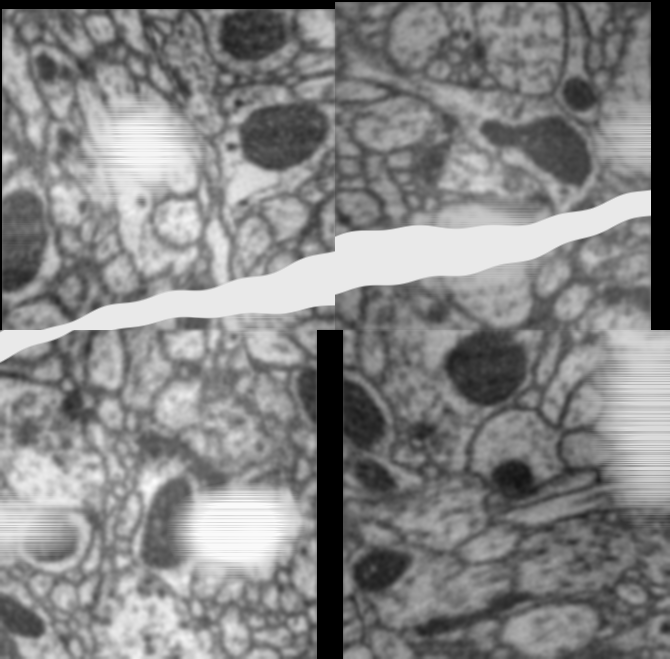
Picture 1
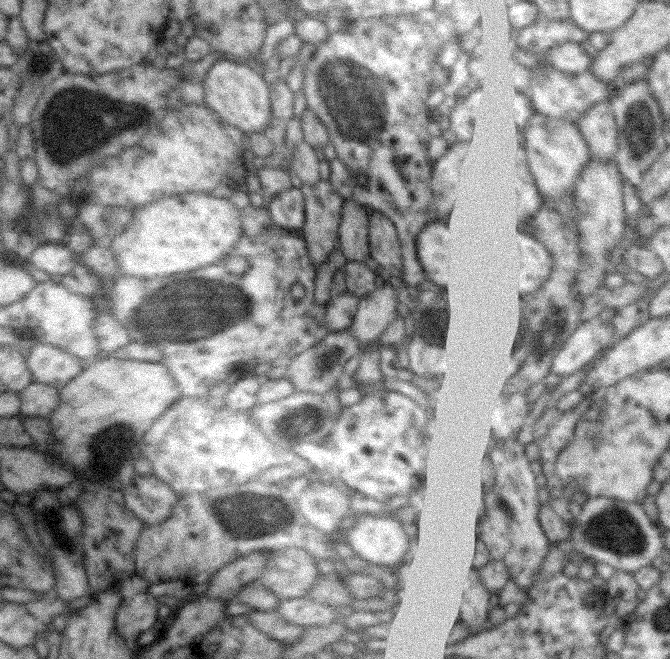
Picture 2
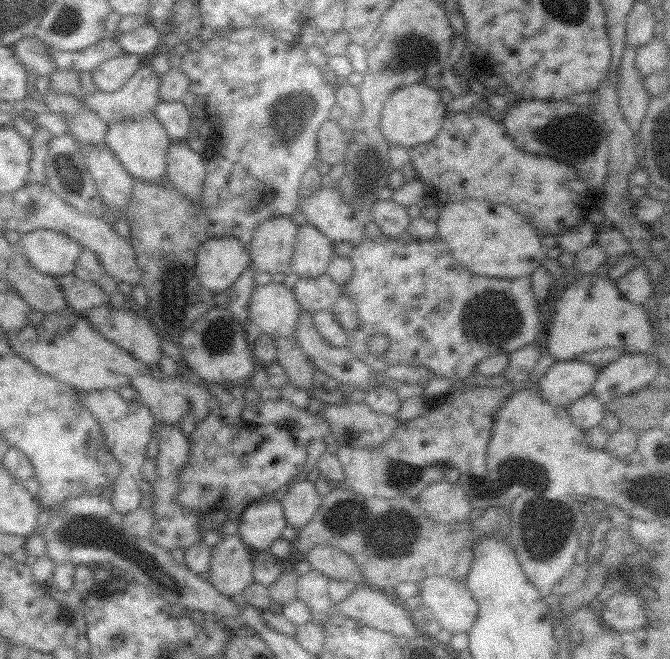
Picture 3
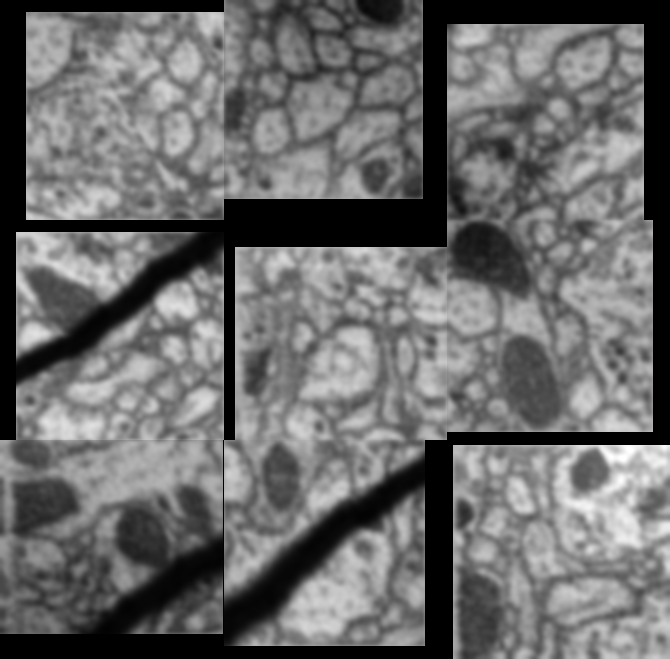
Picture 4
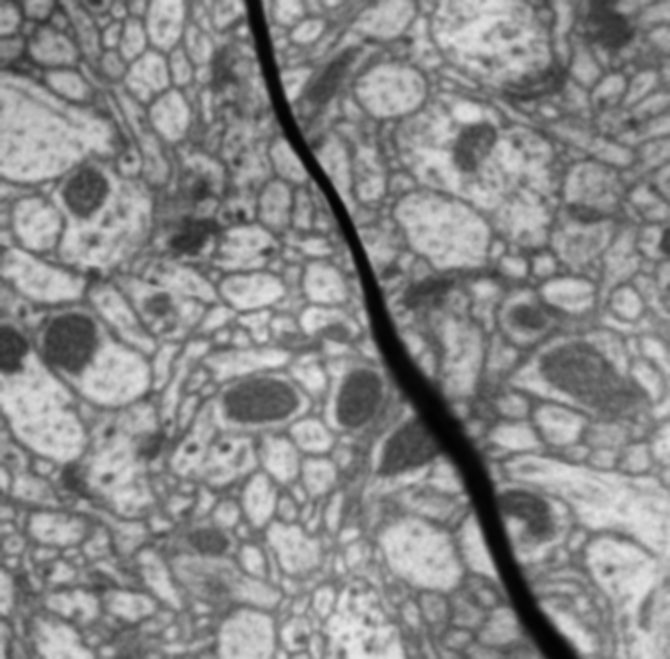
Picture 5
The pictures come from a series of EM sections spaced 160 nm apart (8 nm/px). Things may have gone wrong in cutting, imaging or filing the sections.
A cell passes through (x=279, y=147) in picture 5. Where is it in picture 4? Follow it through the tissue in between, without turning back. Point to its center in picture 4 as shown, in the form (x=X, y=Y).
(x=586, y=396)

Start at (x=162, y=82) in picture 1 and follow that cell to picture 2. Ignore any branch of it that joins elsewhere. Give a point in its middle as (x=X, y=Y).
(x=538, y=38)

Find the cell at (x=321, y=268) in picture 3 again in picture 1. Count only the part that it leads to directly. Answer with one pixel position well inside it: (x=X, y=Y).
(x=285, y=215)

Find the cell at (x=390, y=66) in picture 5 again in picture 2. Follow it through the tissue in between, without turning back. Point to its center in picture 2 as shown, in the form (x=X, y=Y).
(x=240, y=95)

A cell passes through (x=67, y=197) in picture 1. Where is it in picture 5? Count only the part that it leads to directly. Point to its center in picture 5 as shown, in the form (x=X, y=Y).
(x=34, y=225)

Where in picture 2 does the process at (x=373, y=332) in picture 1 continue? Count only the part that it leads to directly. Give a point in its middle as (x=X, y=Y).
(x=325, y=275)

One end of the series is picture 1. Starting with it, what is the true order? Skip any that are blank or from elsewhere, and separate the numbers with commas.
1, 2, 3, 4, 5

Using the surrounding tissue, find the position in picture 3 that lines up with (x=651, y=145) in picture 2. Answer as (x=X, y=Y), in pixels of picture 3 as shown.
(x=55, y=160)

